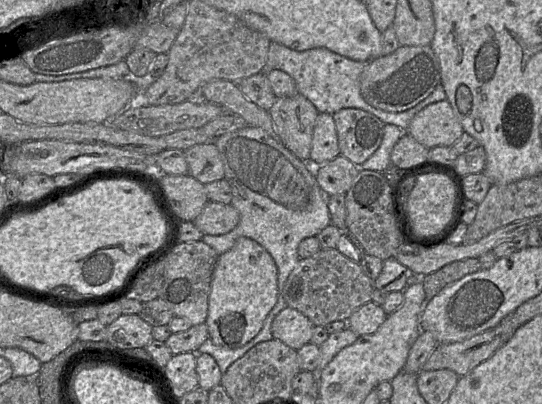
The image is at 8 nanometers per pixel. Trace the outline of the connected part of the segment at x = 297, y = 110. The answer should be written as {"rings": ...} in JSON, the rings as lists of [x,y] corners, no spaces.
{"rings":[[[300,93],[276,98],[268,111],[277,132],[277,139],[293,155],[309,162],[316,107]]]}

